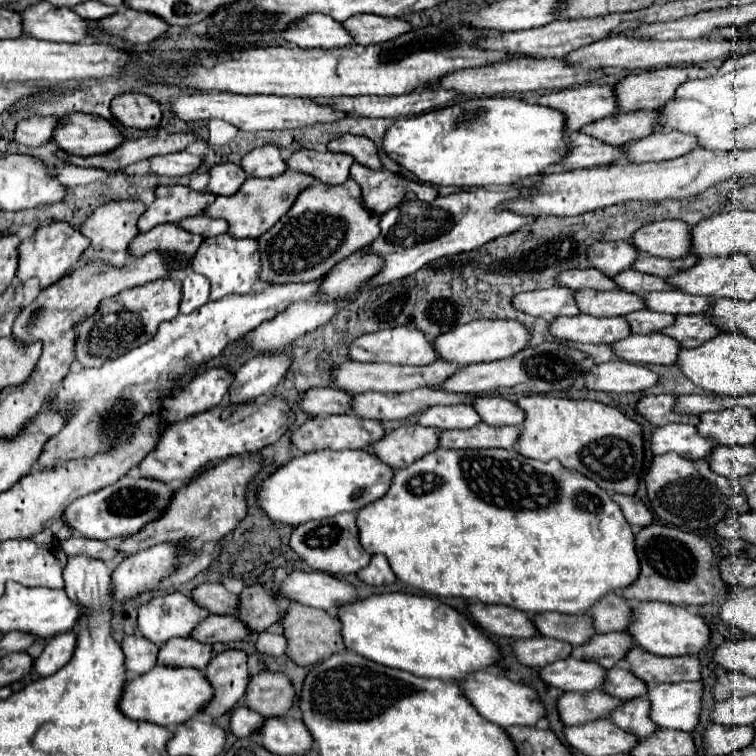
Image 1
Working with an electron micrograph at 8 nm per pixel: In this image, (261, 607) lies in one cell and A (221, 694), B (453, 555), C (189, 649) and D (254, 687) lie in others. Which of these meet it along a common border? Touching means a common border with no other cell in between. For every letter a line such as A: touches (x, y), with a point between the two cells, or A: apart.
A: apart
B: apart
C: apart
D: apart

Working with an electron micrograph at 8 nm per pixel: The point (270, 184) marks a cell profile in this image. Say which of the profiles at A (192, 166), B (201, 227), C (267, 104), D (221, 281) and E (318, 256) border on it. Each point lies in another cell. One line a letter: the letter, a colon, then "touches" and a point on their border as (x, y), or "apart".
A: apart
B: touches (220, 218)
C: apart
D: touches (241, 237)
E: touches (286, 211)

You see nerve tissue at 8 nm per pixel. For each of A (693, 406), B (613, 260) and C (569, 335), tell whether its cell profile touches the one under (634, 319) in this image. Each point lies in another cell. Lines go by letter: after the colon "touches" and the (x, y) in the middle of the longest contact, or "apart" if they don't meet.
A: apart
B: apart
C: touches (627, 324)

